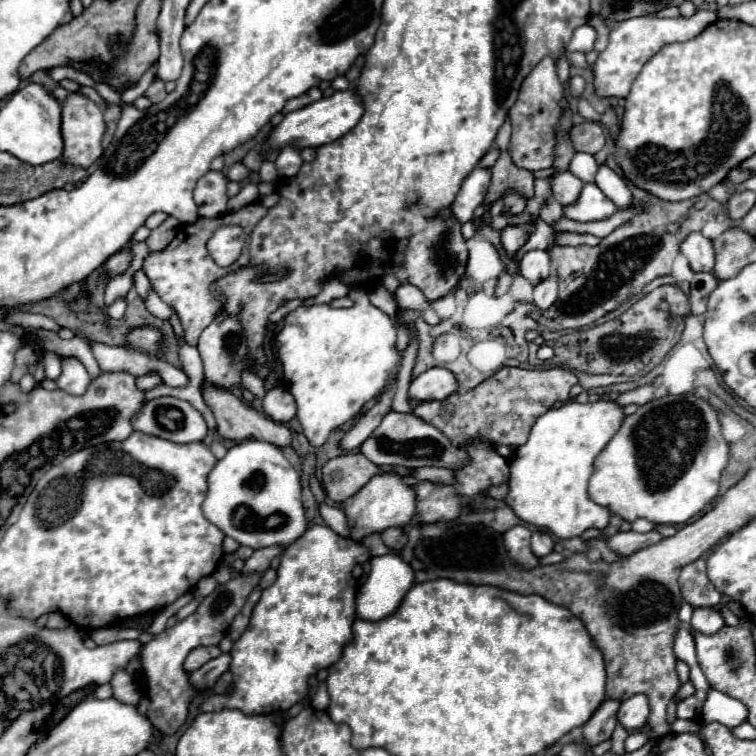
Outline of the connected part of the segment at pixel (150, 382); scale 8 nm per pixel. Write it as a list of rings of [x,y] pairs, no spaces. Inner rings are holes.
[[[150,372],[150,374],[146,374],[146,376],[140,376],[140,378],[136,380],[136,384],[138,384],[140,390],[152,390],[152,388],[156,388],[156,386],[162,384],[162,378],[160,378],[156,372]]]

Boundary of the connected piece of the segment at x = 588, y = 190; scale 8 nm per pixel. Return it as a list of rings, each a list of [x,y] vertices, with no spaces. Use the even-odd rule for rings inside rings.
[[[584,184],[576,202],[564,206],[564,218],[576,222],[594,222],[612,216],[618,208],[602,194],[596,184]]]

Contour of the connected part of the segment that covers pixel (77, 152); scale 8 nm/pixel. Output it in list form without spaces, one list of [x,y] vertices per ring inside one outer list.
[[[68,94],[66,100],[62,100],[62,138],[64,138],[64,154],[62,164],[72,164],[78,168],[90,168],[104,152],[102,138],[106,132],[106,122],[102,120],[102,110],[96,106],[90,98],[84,94]]]

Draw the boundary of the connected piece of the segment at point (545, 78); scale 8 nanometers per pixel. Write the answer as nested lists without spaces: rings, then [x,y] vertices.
[[[546,56],[524,80],[518,102],[510,110],[512,138],[508,146],[508,154],[514,164],[526,170],[548,170],[554,166],[554,146],[556,146],[556,128],[562,120],[562,106],[558,104],[564,96],[564,86],[556,74],[556,60]]]

